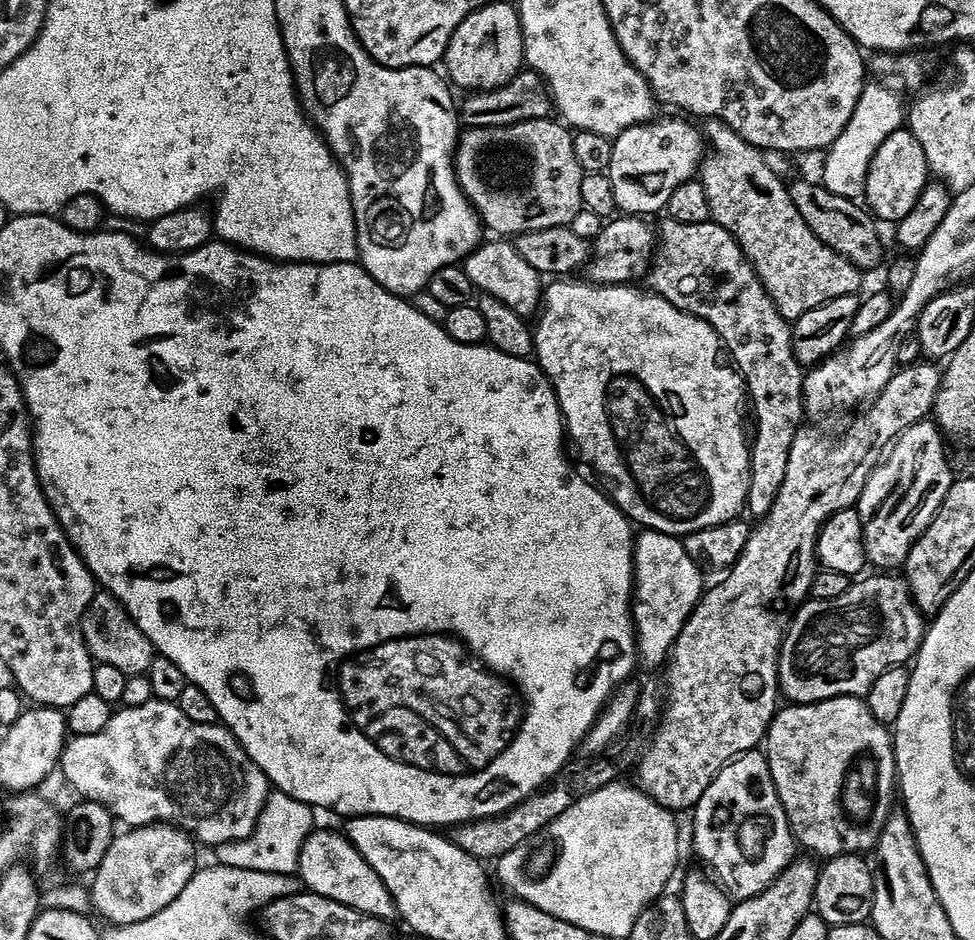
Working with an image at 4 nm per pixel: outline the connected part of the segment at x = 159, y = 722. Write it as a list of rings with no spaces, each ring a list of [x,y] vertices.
[[[155,698],[142,706],[134,706],[133,708],[121,707],[119,710],[113,711],[109,721],[106,722],[105,728],[96,734],[86,734],[85,736],[73,735],[64,745],[64,749],[60,755],[58,772],[59,775],[64,775],[65,782],[77,792],[77,797],[93,800],[102,806],[106,806],[112,811],[113,817],[115,817],[119,823],[121,820],[121,825],[175,824],[177,828],[183,828],[185,832],[195,837],[201,845],[204,843],[210,844],[210,846],[217,846],[222,843],[230,842],[231,840],[247,839],[254,830],[259,812],[263,808],[264,800],[267,799],[270,793],[270,781],[268,777],[265,776],[261,768],[257,768],[255,762],[244,753],[243,746],[232,737],[232,733],[229,732],[223,724],[219,722],[215,724],[190,722],[190,718],[186,718],[186,714],[182,714],[179,703],[171,700],[157,700]]]

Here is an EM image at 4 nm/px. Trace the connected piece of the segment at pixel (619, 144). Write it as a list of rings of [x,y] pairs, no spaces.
[[[664,116],[661,120],[653,118],[644,124],[635,124],[613,139],[607,174],[610,186],[614,186],[614,202],[621,213],[659,213],[670,198],[670,190],[697,175],[706,151],[706,141],[701,129],[691,124],[691,119],[676,116]]]

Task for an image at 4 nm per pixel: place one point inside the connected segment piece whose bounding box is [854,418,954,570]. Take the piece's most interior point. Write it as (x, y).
(903, 493)

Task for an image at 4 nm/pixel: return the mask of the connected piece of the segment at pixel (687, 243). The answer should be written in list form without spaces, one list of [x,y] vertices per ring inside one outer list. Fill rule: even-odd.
[[[667,218],[661,219],[662,222],[658,224],[658,243],[655,245],[654,248],[654,255],[652,257],[652,263],[646,273],[646,281],[648,280],[647,287],[651,289],[653,292],[657,292],[658,295],[660,295],[662,298],[666,298],[666,302],[670,302],[674,306],[678,306],[678,310],[682,310],[683,312],[689,312],[690,315],[696,317],[697,320],[704,320],[706,321],[713,330],[719,334],[720,336],[720,342],[721,345],[726,349],[727,355],[728,352],[730,355],[732,355],[731,363],[734,365],[737,372],[740,373],[740,377],[744,379],[745,385],[746,385],[746,396],[747,399],[750,401],[750,412],[752,415],[752,412],[754,415],[756,415],[756,437],[751,437],[750,440],[750,451],[748,453],[748,461],[750,462],[750,478],[748,479],[748,502],[746,505],[746,512],[749,517],[752,518],[759,518],[764,516],[768,511],[770,510],[770,506],[774,502],[774,498],[778,494],[778,486],[782,486],[782,478],[786,478],[786,458],[790,458],[790,442],[794,442],[794,434],[797,432],[799,428],[802,426],[802,421],[800,419],[805,419],[806,413],[804,411],[804,378],[806,375],[805,369],[800,365],[798,362],[798,358],[794,354],[794,350],[792,349],[792,326],[789,321],[785,320],[784,315],[780,313],[778,309],[774,306],[774,302],[769,298],[768,291],[764,289],[762,286],[762,282],[758,278],[758,274],[755,270],[752,268],[751,262],[749,262],[748,259],[745,258],[744,252],[740,247],[738,246],[738,242],[733,238],[725,229],[721,226],[721,224],[717,224],[713,222],[712,220],[707,220],[706,222],[698,222],[697,224],[683,224],[682,222],[678,222],[677,220],[670,220]]]

